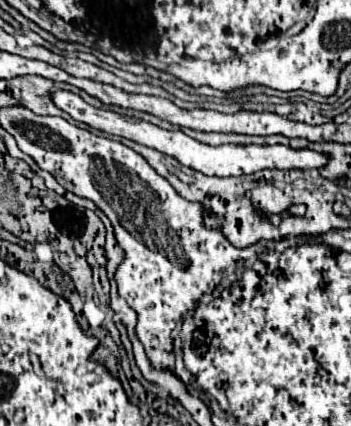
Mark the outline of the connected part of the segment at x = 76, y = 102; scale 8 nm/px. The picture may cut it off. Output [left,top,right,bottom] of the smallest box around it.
[52,91,328,177]

